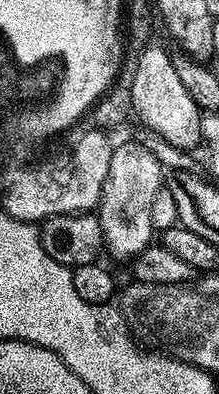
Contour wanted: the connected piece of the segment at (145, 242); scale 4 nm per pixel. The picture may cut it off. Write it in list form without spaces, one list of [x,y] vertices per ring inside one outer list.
[[[133,141],[117,142],[113,146],[110,173],[106,173],[98,208],[107,250],[112,250],[116,255],[135,257],[153,242],[154,228],[150,213],[154,210],[154,199],[165,183],[166,171],[149,149]]]

